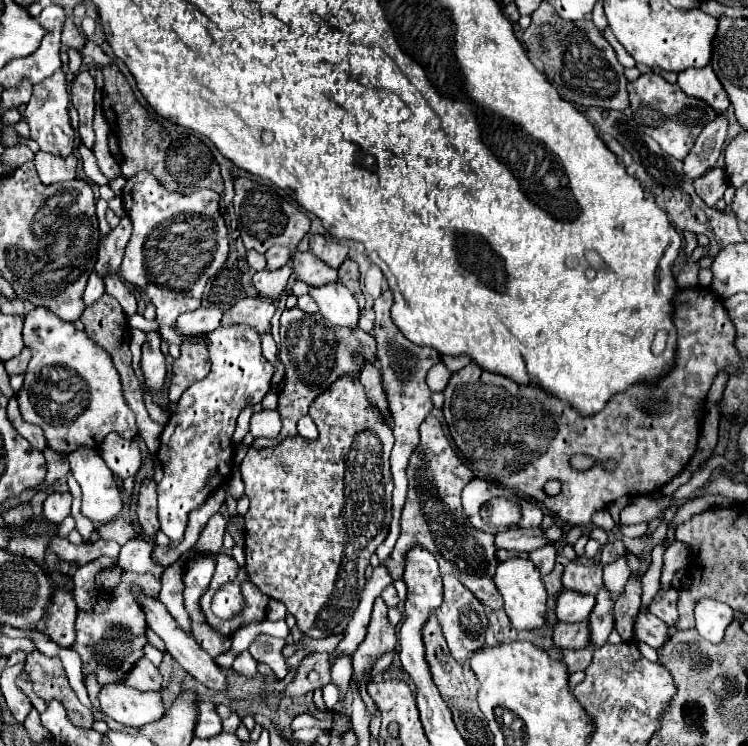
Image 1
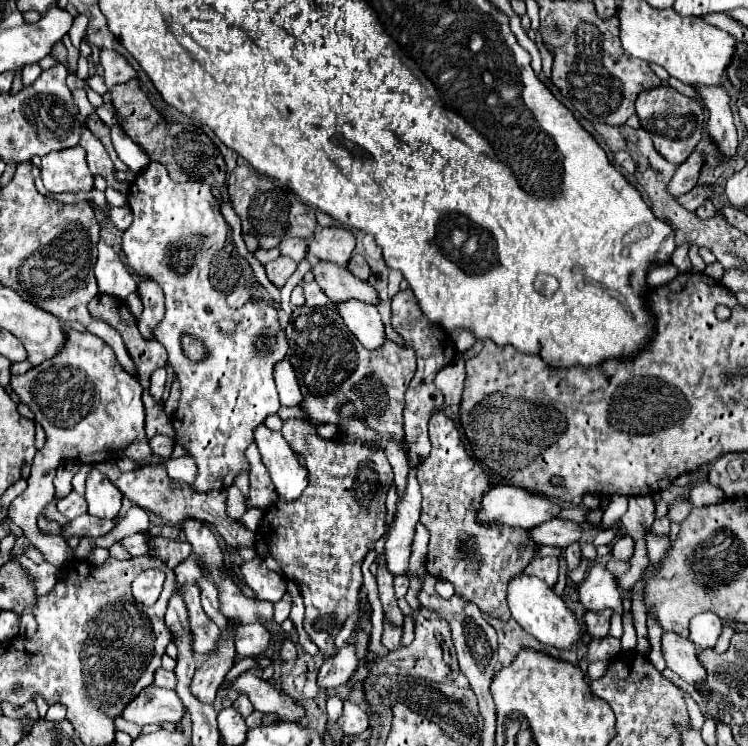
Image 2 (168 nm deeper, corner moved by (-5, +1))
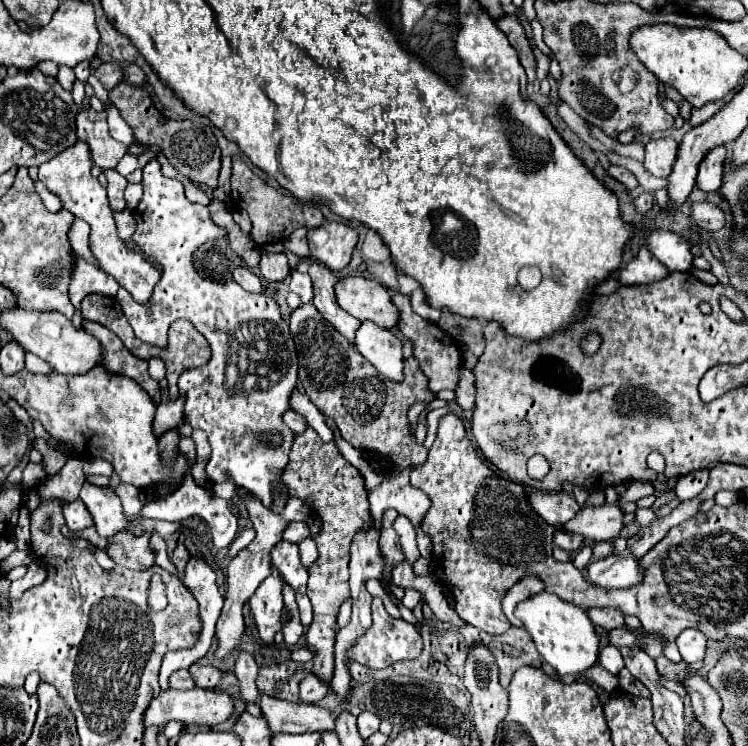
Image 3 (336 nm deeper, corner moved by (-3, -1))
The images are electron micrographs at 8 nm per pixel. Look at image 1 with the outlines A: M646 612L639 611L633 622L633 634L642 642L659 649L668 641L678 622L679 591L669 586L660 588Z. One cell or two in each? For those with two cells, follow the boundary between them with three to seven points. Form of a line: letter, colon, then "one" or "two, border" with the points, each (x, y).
A: two, border (647, 611), (650, 611), (659, 618), (671, 631)

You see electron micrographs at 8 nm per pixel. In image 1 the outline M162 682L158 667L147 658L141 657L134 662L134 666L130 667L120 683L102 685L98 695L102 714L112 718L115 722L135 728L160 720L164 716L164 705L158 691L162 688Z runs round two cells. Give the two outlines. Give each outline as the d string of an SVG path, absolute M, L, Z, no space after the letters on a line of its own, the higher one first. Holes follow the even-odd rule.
M141 657L134 666L130 667L121 683L142 692L158 691L162 688L163 679L158 667L147 658Z
M121 682L102 685L100 691L98 700L102 714L125 726L138 728L164 716L159 691L142 692Z

